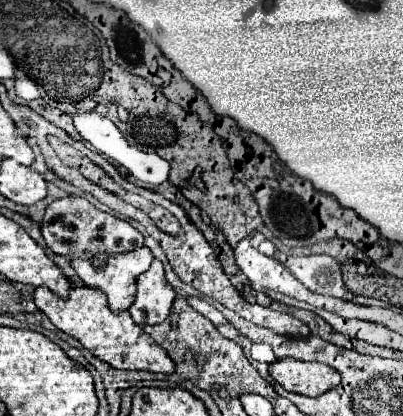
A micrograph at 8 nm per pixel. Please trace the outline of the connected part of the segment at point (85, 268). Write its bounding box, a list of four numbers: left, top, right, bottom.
[68,246,152,312]

